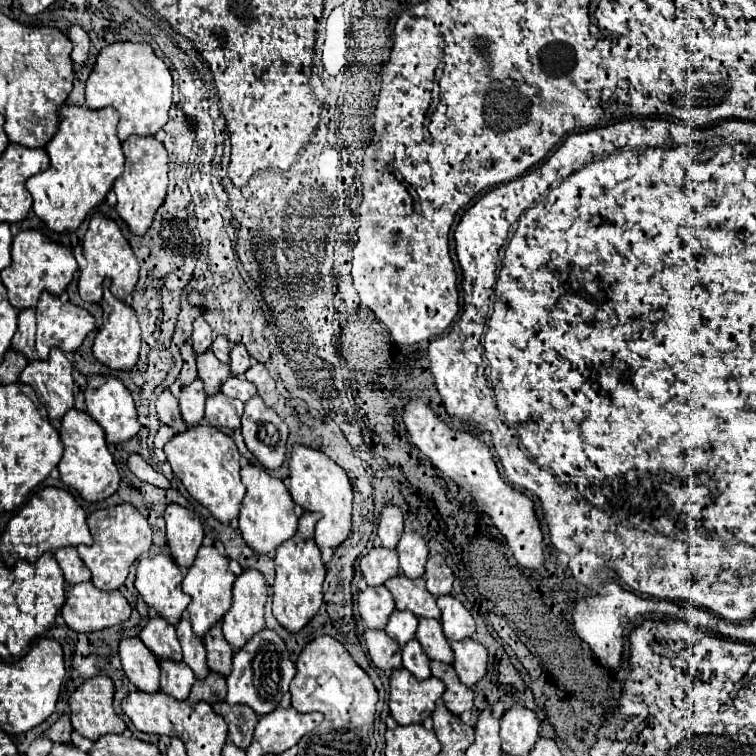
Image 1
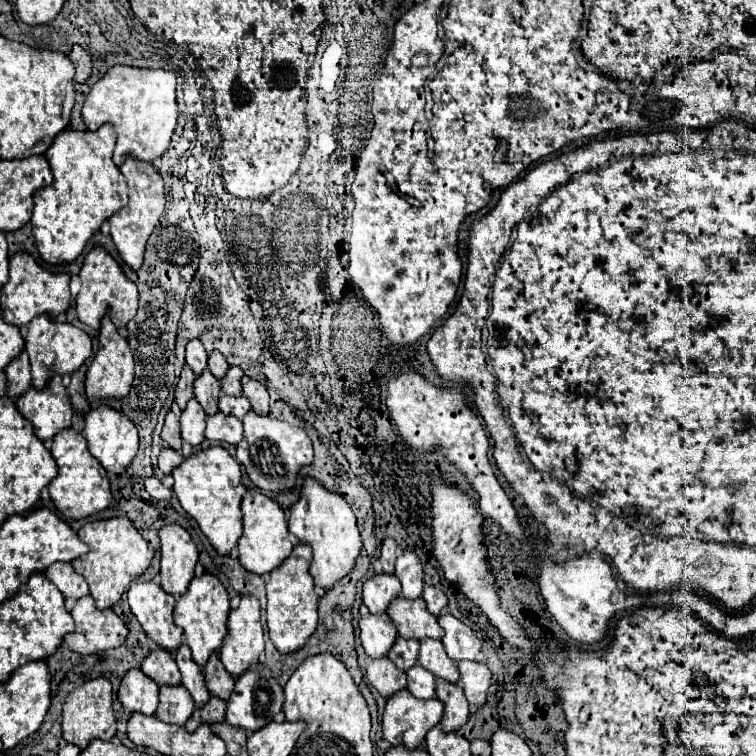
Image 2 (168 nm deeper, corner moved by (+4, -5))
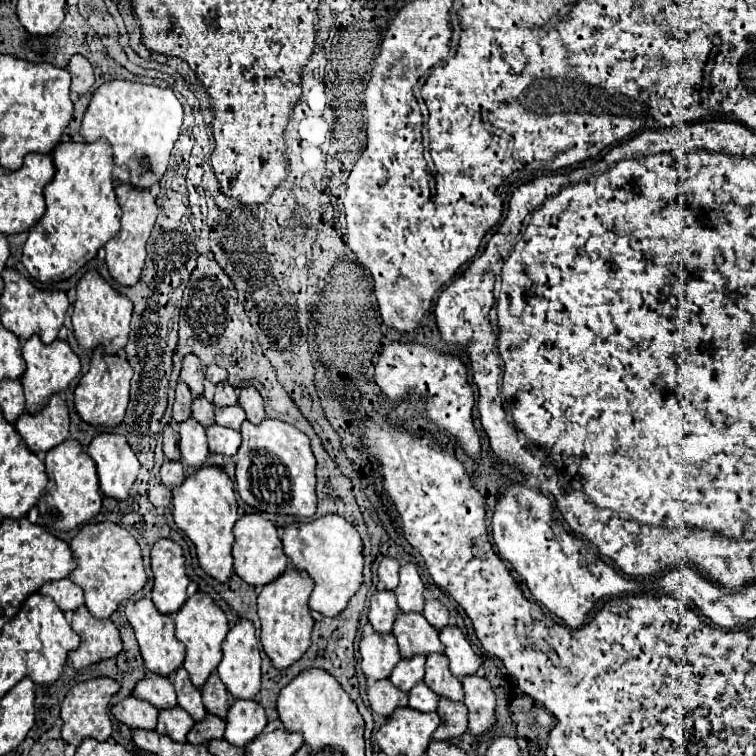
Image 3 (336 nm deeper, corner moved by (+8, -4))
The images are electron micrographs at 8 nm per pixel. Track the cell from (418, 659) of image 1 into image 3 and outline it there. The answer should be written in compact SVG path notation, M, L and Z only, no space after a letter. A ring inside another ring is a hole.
M418 682L412 690L410 690L410 708L414 710L422 710L422 712L432 712L438 706L438 694L432 692L426 682Z

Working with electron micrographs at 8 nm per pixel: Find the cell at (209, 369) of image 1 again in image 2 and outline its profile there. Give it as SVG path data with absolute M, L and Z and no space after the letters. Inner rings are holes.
M206 369L194 383L194 395L206 415L214 415L218 411L218 397L220 397L220 381Z

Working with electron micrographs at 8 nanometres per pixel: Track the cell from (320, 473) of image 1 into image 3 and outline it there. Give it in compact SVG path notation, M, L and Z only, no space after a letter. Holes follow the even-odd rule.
M328 514L320 520L296 520L284 528L282 544L292 566L306 570L314 580L310 608L322 616L340 614L348 598L362 584L362 540L356 528L338 514Z

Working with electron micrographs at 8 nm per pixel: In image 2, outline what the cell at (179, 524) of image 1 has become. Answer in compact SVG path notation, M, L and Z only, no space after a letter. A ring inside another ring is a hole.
M166 525L160 529L162 569L160 585L170 595L184 595L194 577L198 549L188 531L180 525Z

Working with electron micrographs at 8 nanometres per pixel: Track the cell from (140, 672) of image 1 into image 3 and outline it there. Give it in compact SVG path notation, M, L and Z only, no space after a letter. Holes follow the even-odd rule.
M134 694L114 704L110 712L114 714L116 720L124 722L130 728L148 728L150 730L156 726L156 718L158 718L158 710L148 700L140 700Z

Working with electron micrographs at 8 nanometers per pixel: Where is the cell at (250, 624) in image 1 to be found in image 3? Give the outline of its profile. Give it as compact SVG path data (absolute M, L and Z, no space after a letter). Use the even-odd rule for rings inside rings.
M238 620L222 644L218 676L234 698L256 698L260 690L260 646L250 620Z

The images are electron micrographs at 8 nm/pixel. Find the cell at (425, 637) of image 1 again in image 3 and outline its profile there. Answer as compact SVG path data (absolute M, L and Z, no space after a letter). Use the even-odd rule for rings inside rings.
M428 654L426 656L426 676L424 682L438 694L446 696L454 702L464 698L464 690L460 680L448 670L448 658L444 654Z

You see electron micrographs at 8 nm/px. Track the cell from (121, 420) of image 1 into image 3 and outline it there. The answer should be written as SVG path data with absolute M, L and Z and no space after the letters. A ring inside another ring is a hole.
M102 432L88 444L88 454L96 462L102 492L116 500L126 500L140 468L126 436Z

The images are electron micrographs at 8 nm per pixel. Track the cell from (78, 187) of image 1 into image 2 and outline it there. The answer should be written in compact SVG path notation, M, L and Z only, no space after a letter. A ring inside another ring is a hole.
M108 123L94 133L64 129L46 151L54 183L34 195L34 215L30 221L34 243L44 263L62 265L76 261L102 223L124 207L128 189L124 175L112 161L112 151L114 127Z

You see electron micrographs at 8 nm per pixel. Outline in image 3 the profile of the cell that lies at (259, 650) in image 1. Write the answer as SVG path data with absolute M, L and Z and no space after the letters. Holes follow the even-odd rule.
M234 700L226 714L224 738L234 746L246 746L266 726L266 710L258 700Z

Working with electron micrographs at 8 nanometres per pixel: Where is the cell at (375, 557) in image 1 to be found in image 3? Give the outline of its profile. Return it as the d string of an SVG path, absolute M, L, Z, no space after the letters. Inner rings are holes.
M376 590L370 598L368 620L376 632L390 632L398 614L396 594L392 590Z

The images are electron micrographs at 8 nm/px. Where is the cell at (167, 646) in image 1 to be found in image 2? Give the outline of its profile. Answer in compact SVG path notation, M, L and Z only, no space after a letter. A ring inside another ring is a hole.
M156 649L152 651L144 661L142 661L142 673L148 675L154 683L160 687L164 685L178 685L180 683L180 671L172 659L172 653L166 649Z

